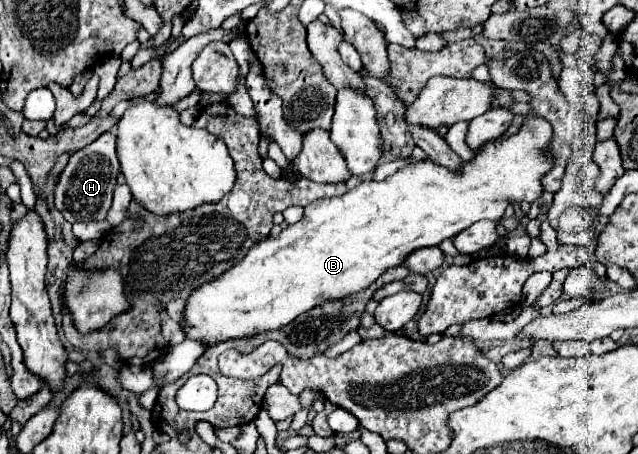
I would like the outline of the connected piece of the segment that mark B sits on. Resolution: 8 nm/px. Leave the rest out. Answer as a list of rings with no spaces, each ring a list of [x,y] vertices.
[[[531,117],[517,135],[493,141],[493,145],[477,153],[473,161],[463,163],[461,173],[449,173],[449,169],[441,169],[427,159],[409,163],[379,183],[363,181],[341,197],[313,201],[309,207],[305,207],[299,223],[285,227],[277,237],[267,237],[255,243],[237,265],[189,295],[181,319],[185,337],[213,347],[223,341],[251,339],[253,335],[265,331],[283,329],[311,307],[333,299],[345,299],[367,289],[387,269],[403,265],[409,253],[423,247],[435,247],[481,219],[503,217],[505,209],[513,201],[535,201],[543,193],[539,181],[551,165],[551,157],[547,157],[549,139],[551,125],[539,117]]]

